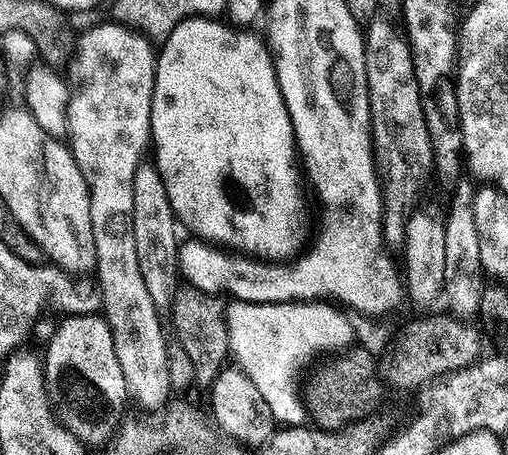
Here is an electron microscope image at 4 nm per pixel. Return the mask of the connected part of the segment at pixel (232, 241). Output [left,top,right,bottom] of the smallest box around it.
[149,17,301,261]

